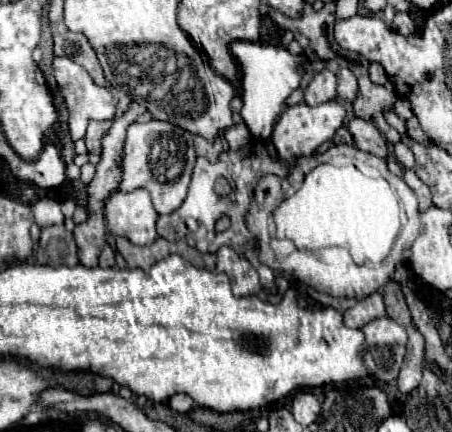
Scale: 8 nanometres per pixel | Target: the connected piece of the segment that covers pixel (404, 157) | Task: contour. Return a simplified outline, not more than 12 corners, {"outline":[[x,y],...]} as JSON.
{"outline":[[403,142],[395,146],[395,156],[403,168],[415,168],[415,158]]}

